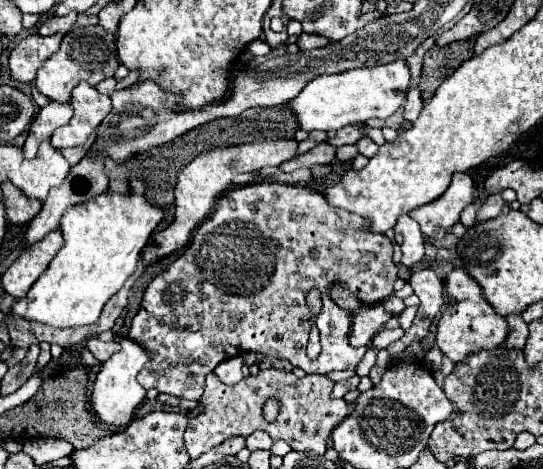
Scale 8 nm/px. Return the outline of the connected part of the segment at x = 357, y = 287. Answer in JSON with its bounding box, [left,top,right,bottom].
[129,182,399,400]

